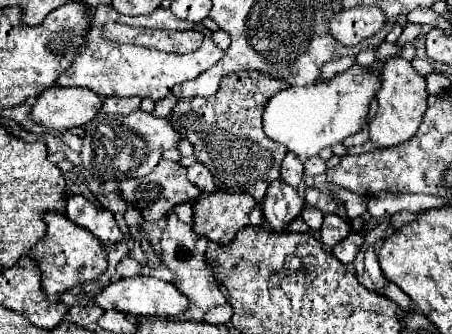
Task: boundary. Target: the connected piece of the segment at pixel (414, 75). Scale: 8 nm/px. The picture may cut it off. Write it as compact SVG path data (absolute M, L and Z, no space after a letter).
M390 57L384 61L382 87L376 93L376 99L378 99L378 113L368 123L370 141L376 143L378 147L400 145L408 141L412 135L416 135L422 117L426 113L426 99L428 99L426 79L404 57Z

